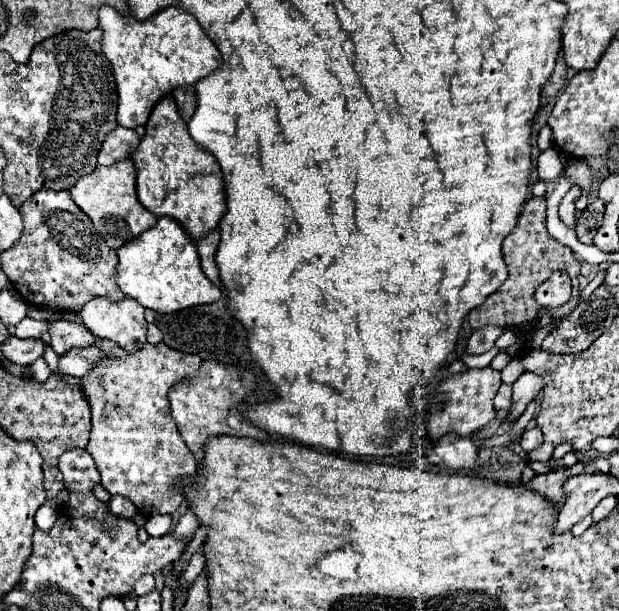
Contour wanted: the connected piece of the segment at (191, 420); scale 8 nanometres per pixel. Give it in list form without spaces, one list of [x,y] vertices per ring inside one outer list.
[[[204,360],[200,364],[200,370],[196,376],[180,380],[180,384],[172,386],[168,392],[170,398],[170,412],[172,418],[196,456],[196,460],[202,460],[202,448],[204,442],[216,434],[232,434],[232,436],[248,436],[248,438],[258,438],[258,440],[268,440],[268,434],[258,430],[248,418],[244,418],[238,412],[238,404],[244,402],[248,394],[252,394],[256,388],[256,378],[252,372],[222,364],[218,360]]]

